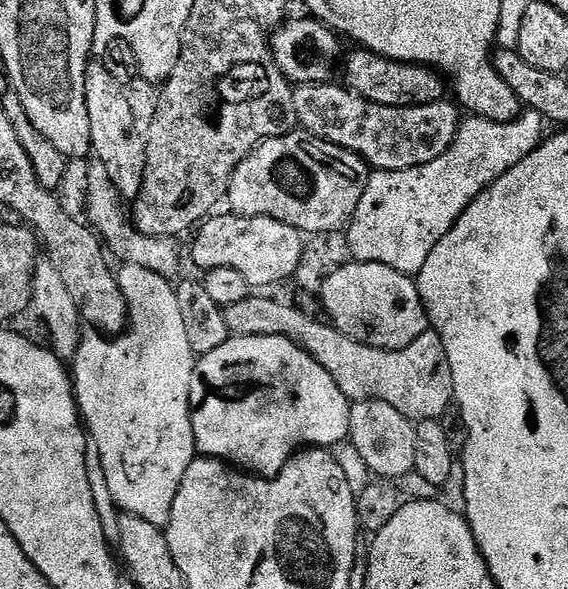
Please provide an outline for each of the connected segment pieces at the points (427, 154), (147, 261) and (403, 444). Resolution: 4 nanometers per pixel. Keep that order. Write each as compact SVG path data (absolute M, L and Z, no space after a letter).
M336 82L302 84L299 85L299 88L304 94L304 102L324 102L326 100L326 102L336 104L336 114L340 116L340 141L336 145L346 149L347 152L358 154L368 163L369 169L381 172L401 172L418 166L426 166L430 162L434 162L434 158L442 158L446 154L446 150L450 150L450 146L457 143L456 135L460 132L462 112L451 99L445 98L433 104L419 104L409 108L395 108L370 102L347 86L339 88Z
M93 157L89 163L88 172L88 190L87 198L84 203L89 225L95 230L101 241L105 244L109 255L115 260L120 260L123 265L141 266L141 268L150 270L159 276L173 279L180 270L182 258L180 256L180 248L175 239L149 237L137 231L131 222L129 215L126 214L122 207L124 202L117 192L108 171L97 157Z
M377 400L355 401L350 410L348 440L356 447L360 460L382 480L400 480L415 471L417 460L417 425L386 402Z

